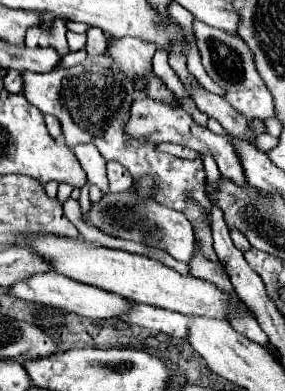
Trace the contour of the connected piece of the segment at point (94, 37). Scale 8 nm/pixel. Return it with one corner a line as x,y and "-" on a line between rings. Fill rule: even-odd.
89,28
89,32
87,32
87,54
91,58
99,56
105,52
105,46
107,46
105,34
99,28

